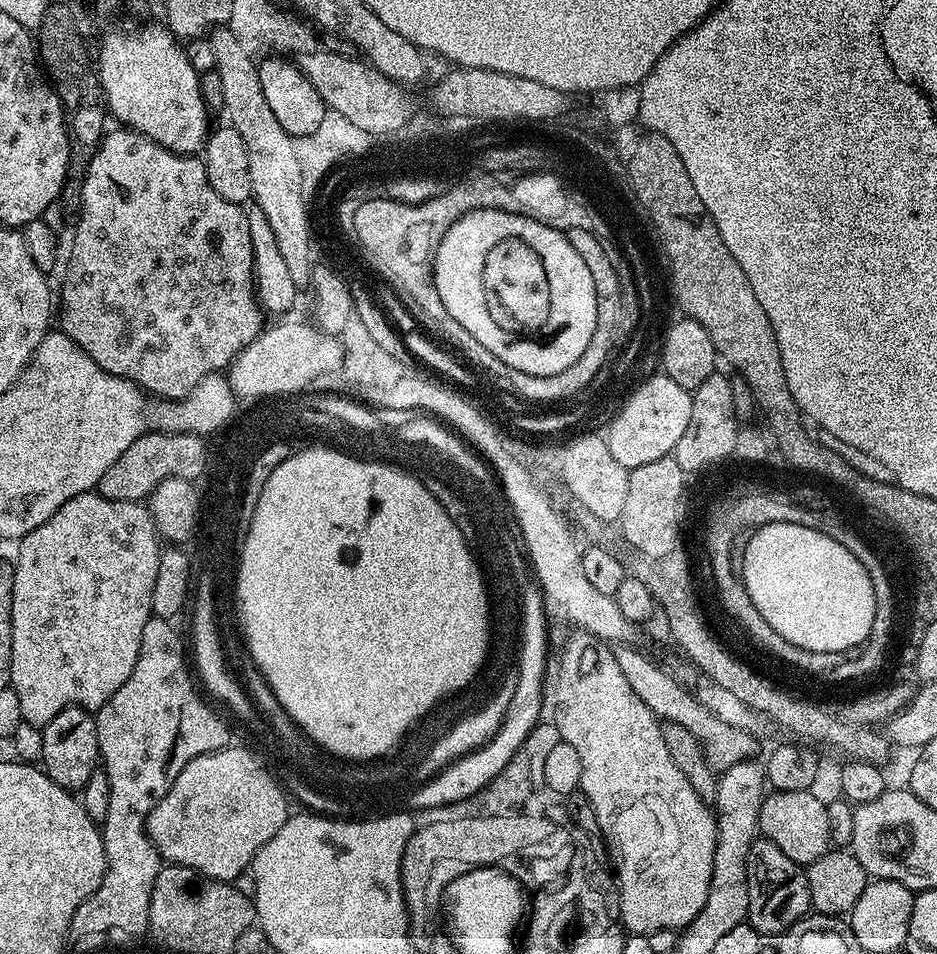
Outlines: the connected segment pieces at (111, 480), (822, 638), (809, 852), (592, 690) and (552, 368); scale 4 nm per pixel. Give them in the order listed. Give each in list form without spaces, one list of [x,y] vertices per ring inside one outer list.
[[[147,432],[129,446],[126,454],[122,454],[106,474],[102,474],[98,491],[108,500],[144,502],[166,478],[195,481],[205,475],[204,467],[208,464],[208,448],[204,444],[207,443],[200,436],[191,436],[188,432]]]
[[[778,522],[763,525],[747,537],[744,548],[745,591],[762,618],[786,642],[811,652],[851,653],[864,643],[874,623],[875,592],[862,562],[826,534],[804,526]]]
[[[769,791],[765,795],[760,807],[759,835],[765,840],[774,842],[786,858],[790,858],[796,864],[807,866],[813,864],[822,854],[830,850],[832,839],[830,838],[830,822],[826,819],[827,803],[815,796],[815,791],[803,792],[777,792]]]
[[[586,631],[575,634],[577,636],[570,637],[560,652],[554,721],[561,732],[561,741],[574,746],[582,761],[579,791],[583,792],[598,818],[600,836],[608,843],[606,852],[611,867],[620,868],[619,919],[632,934],[647,934],[663,928],[683,930],[696,917],[698,910],[702,910],[710,890],[716,849],[713,809],[704,804],[674,764],[663,740],[661,721],[626,682],[615,651]]]
[[[475,208],[474,211],[467,212],[465,216],[457,216],[456,221],[446,230],[441,244],[436,247],[436,265],[432,275],[438,290],[438,298],[442,298],[442,306],[446,306],[450,318],[454,318],[456,324],[466,326],[466,330],[470,330],[470,334],[474,334],[474,338],[478,338],[478,342],[482,342],[482,346],[486,346],[486,350],[494,354],[494,358],[526,374],[558,375],[567,367],[571,367],[586,350],[591,335],[594,334],[595,324],[598,322],[598,298],[594,290],[594,278],[590,278],[590,270],[586,262],[582,262],[578,250],[570,246],[567,235],[559,228],[551,228],[534,218],[526,218],[518,213],[504,212],[500,208]]]

